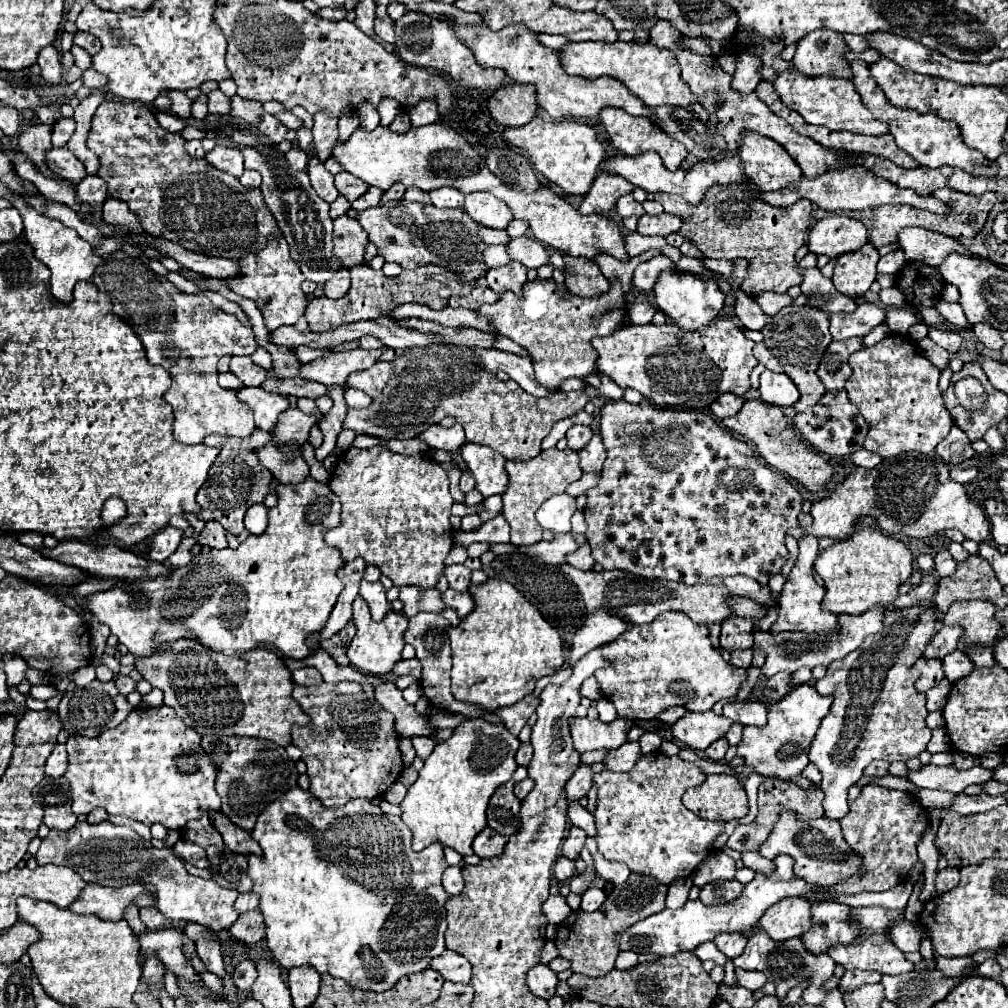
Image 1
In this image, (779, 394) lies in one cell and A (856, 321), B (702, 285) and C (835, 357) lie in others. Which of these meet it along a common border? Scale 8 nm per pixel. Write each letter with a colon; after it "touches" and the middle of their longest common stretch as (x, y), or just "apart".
A: apart
B: apart
C: apart

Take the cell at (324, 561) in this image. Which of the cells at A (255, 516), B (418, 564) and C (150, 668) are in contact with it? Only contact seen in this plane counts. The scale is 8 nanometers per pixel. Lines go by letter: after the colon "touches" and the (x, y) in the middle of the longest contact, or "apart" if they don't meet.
A: touches (266, 526)
B: touches (337, 525)
C: touches (209, 647)

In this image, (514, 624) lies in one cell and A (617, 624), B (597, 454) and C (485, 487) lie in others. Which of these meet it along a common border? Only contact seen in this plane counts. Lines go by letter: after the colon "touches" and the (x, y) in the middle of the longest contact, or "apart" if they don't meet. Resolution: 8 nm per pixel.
A: touches (563, 661)
B: apart
C: apart

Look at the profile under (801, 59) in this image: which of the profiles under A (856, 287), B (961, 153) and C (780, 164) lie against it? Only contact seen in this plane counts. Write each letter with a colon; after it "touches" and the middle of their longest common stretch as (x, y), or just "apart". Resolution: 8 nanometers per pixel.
A: apart
B: touches (850, 70)
C: apart

